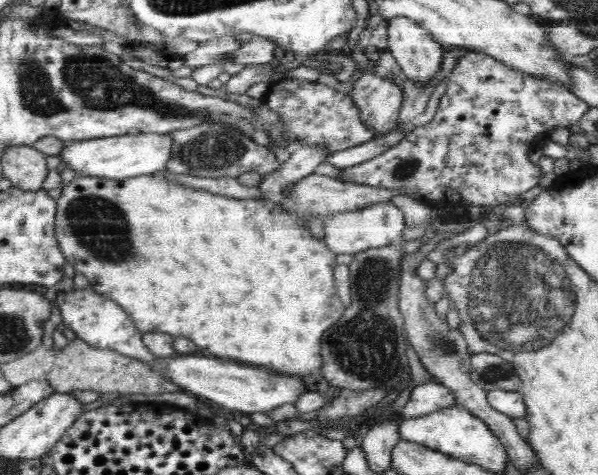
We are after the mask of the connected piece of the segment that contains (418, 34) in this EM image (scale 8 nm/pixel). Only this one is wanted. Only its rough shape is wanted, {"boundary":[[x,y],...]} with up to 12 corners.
{"boundary":[[389,20],[387,50],[421,92],[445,79],[448,48],[416,21]]}

